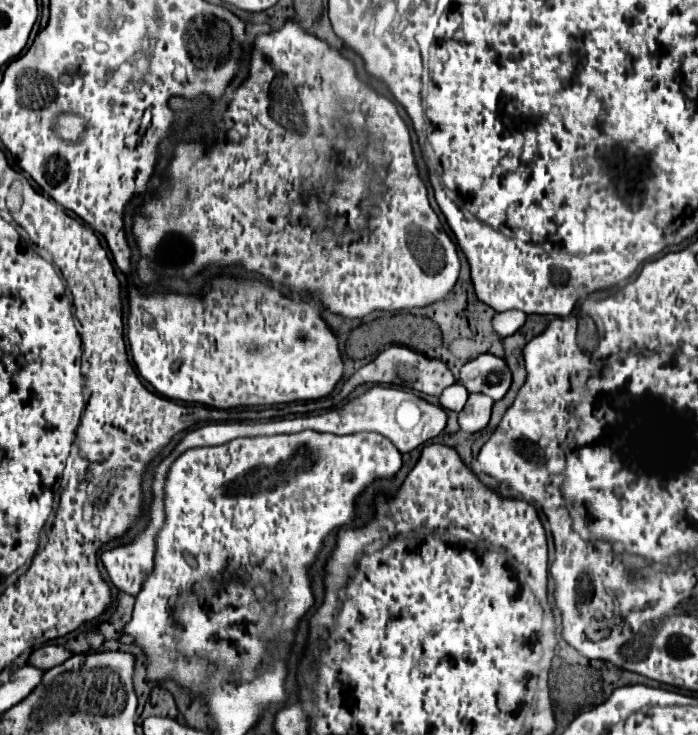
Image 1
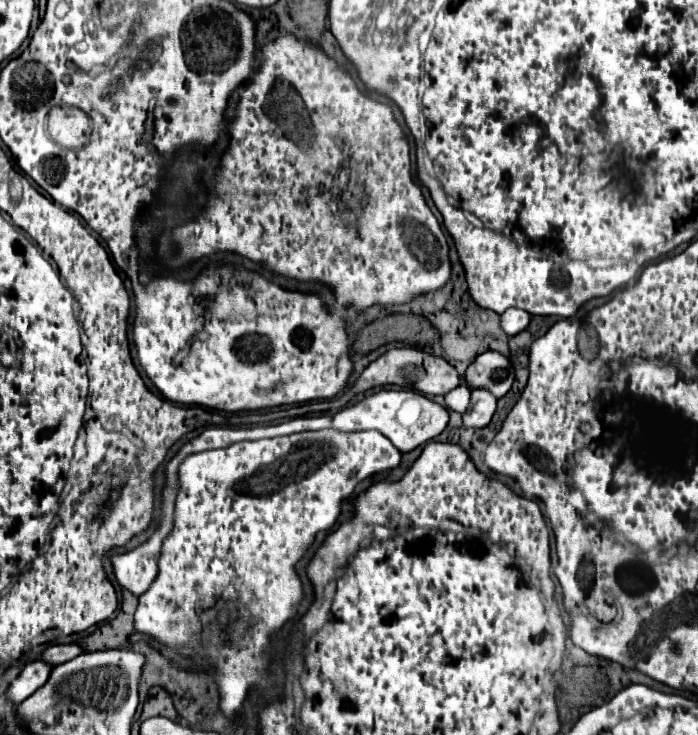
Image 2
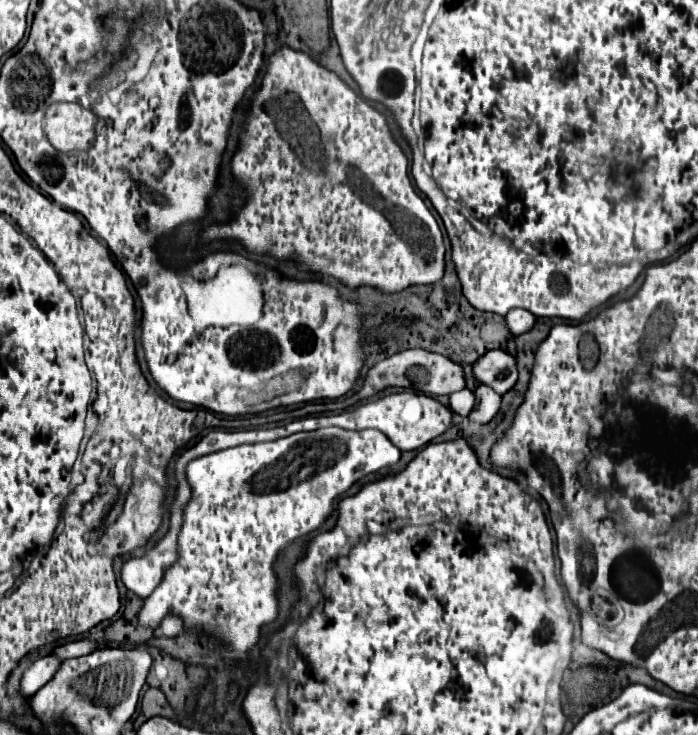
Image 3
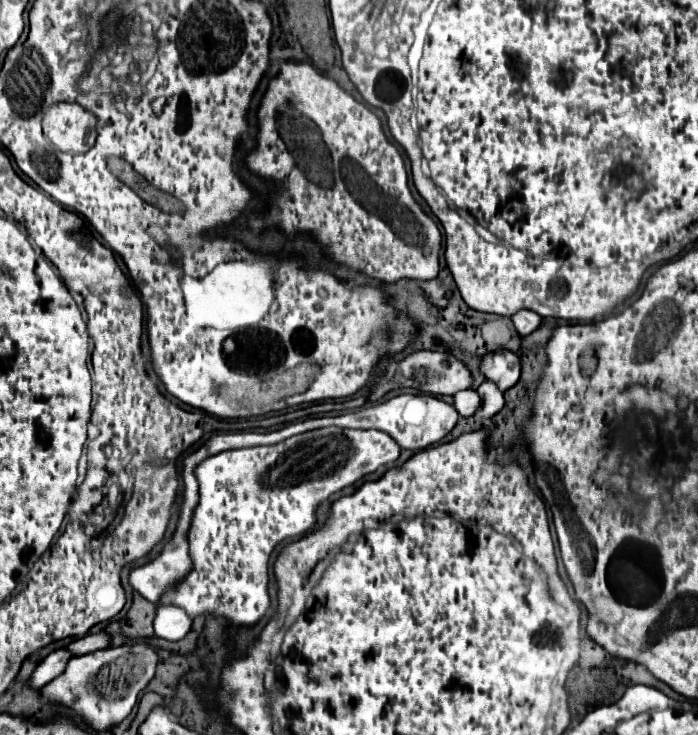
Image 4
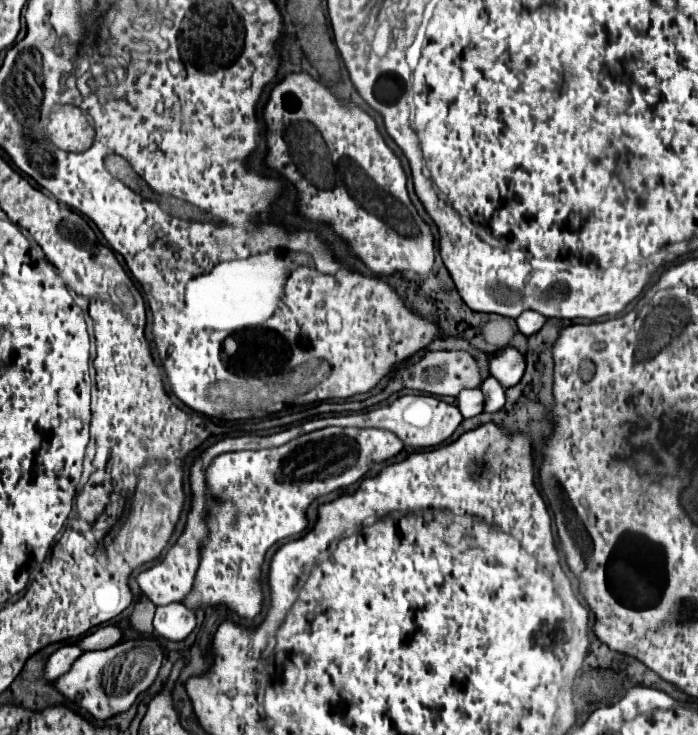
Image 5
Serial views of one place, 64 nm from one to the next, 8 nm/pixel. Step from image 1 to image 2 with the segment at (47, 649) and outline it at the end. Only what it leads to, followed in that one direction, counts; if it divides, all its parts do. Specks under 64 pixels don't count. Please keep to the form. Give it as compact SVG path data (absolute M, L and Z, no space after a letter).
M60 644L60 646L50 646L50 648L42 654L42 658L48 660L48 664L58 666L58 664L62 664L62 662L68 662L68 660L76 658L76 656L82 654L82 652L84 652L84 648L82 648L80 644Z

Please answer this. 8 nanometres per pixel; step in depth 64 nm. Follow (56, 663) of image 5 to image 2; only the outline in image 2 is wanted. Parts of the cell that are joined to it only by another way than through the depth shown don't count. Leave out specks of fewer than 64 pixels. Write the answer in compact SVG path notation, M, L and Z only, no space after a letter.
M36 660L36 662L30 662L24 666L24 670L20 672L20 676L8 686L4 698L14 702L14 704L20 704L24 702L28 696L32 696L40 686L46 684L48 676L52 672L52 664L44 662L44 660Z

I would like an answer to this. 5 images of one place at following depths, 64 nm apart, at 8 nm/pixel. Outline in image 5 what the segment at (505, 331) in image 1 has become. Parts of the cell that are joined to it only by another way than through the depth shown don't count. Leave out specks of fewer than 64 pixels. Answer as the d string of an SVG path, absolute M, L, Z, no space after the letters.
M526 310L526 312L522 312L522 314L516 318L516 322L518 322L518 328L520 328L520 332L522 332L524 336L532 336L534 332L538 332L538 330L544 326L546 318L544 318L540 312Z

